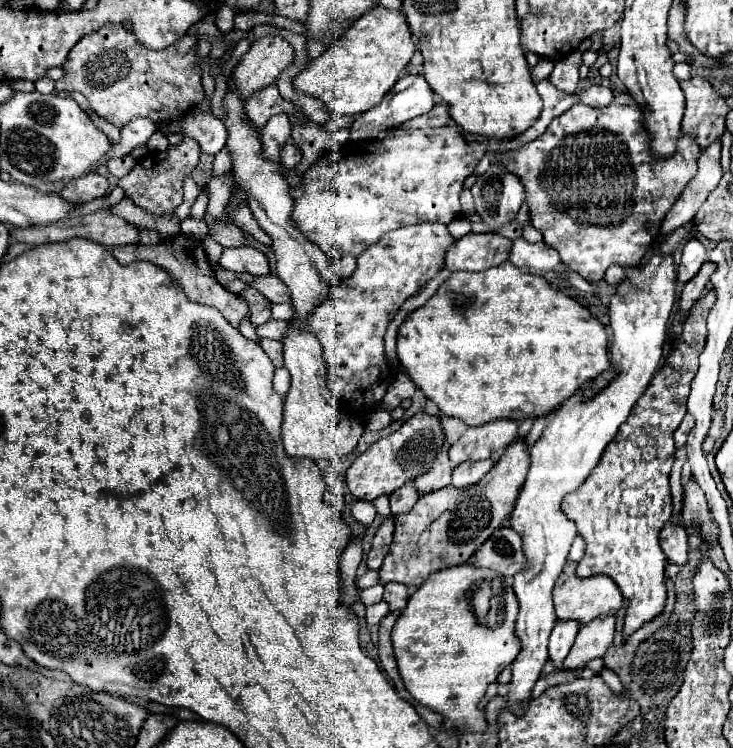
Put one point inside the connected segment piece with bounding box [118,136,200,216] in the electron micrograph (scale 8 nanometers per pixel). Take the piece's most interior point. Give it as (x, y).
(158, 190)

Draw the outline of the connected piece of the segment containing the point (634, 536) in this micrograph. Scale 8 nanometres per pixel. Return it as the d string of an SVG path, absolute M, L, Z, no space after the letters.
M710 290L694 304L684 322L684 332L674 340L664 366L652 378L616 438L606 446L598 466L562 504L562 512L576 524L578 534L586 542L586 554L576 574L580 578L596 574L612 578L622 596L630 602L624 618L624 638L630 638L640 626L660 616L666 606L666 556L658 544L658 534L672 514L668 476L676 452L674 430L686 414L690 382L698 370L698 356L706 342L706 314L714 302L716 292Z

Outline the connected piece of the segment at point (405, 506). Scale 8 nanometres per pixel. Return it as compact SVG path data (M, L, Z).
M406 482L406 486L402 486L402 490L394 490L394 494L390 494L392 514L396 516L398 512L408 512L416 504L418 498L420 498L420 490L416 488L416 484Z

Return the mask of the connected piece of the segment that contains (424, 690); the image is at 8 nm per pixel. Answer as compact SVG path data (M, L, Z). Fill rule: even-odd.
M472 564L450 566L438 570L426 578L426 582L410 596L408 606L402 610L400 618L392 630L394 654L398 662L400 676L406 690L424 706L442 714L444 730L460 728L462 732L482 732L486 730L486 714L478 708L488 684L496 682L498 674L514 662L520 652L520 640L516 636L516 616L518 598L512 590L512 580L486 568L476 568Z

